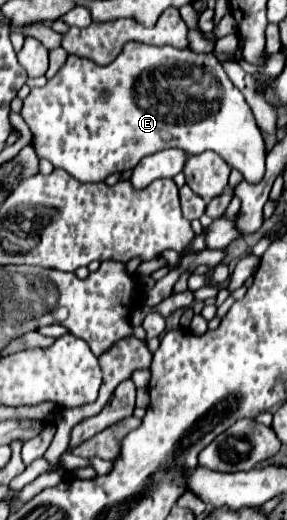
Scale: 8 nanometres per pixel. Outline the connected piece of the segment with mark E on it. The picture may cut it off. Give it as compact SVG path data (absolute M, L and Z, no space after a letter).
M126 42L124 50L118 54L118 58L114 62L110 62L108 66L98 66L92 60L86 60L86 58L80 58L80 56L68 56L66 64L60 68L60 72L52 80L48 80L48 84L44 88L32 88L32 92L24 100L20 116L24 118L24 122L28 124L28 128L32 132L32 144L34 144L38 156L48 160L48 162L52 162L56 168L62 168L62 170L70 172L80 182L102 182L102 180L106 180L108 174L126 172L126 170L134 168L140 162L140 158L148 156L148 154L154 154L158 150L164 150L164 148L182 148L188 154L200 154L204 150L212 150L212 152L220 154L226 160L226 164L230 164L232 168L240 170L244 174L244 180L250 182L250 184L258 184L266 174L264 160L266 160L268 152L266 152L266 144L264 144L262 132L256 126L252 108L248 106L248 102L242 96L242 92L226 76L220 60L210 52L208 54L198 54L198 52L192 52L190 48L148 46L148 44L140 44L140 42Z

